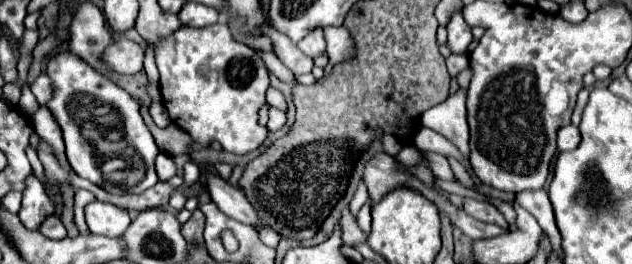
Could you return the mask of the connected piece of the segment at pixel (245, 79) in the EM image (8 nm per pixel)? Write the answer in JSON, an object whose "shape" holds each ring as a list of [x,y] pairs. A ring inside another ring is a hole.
{"shape":[[[225,24],[207,28],[181,28],[161,40],[155,50],[161,76],[161,96],[169,118],[195,140],[195,148],[205,148],[217,140],[223,150],[247,154],[257,150],[267,138],[267,128],[257,124],[257,112],[265,104],[269,72],[261,56],[249,46],[235,42]]]}

